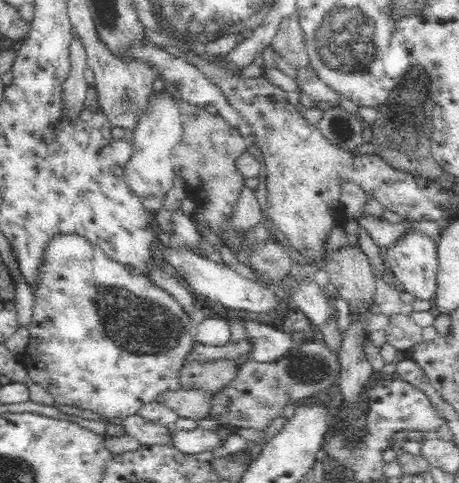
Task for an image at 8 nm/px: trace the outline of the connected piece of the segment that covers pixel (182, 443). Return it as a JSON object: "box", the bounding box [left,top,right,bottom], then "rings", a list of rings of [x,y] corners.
{"box":[169,426,225,454],"rings":[[[175,426],[169,428],[169,444],[185,454],[214,451],[220,448],[225,440],[220,440],[216,431],[196,427],[194,430],[179,430]]]}

